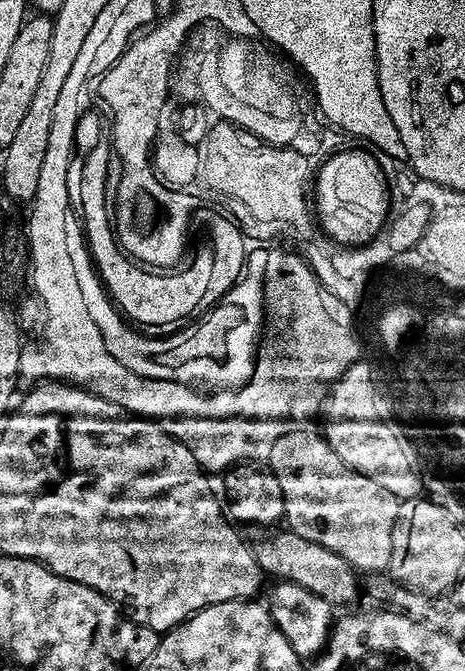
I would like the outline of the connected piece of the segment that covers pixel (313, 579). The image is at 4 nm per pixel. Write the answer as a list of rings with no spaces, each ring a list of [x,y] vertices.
[[[290,530],[283,531],[254,544],[256,561],[262,571],[269,577],[276,576],[272,578],[277,581],[302,586],[333,606],[352,604],[356,599],[361,599],[362,584],[357,573],[342,557],[334,554],[334,550],[326,550],[326,546],[318,546]]]

